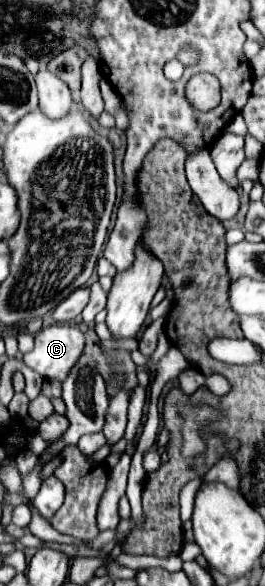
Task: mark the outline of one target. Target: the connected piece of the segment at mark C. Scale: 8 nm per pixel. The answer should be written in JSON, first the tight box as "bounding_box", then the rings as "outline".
{"bounding_box":[23,326,85,382],"outline":[[[43,326],[35,334],[35,346],[23,354],[23,362],[45,380],[63,382],[85,348],[83,332],[77,326]]]}

